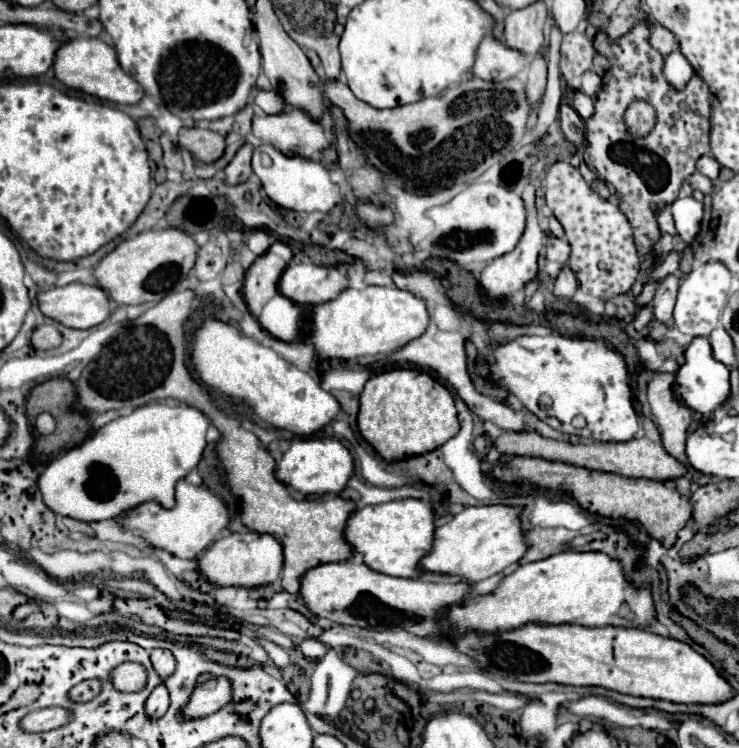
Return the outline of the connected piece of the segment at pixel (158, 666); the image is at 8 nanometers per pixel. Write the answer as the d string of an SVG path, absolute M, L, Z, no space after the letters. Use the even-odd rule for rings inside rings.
M161 648L151 650L151 664L161 680L169 678L175 672L175 658L169 650L161 650Z

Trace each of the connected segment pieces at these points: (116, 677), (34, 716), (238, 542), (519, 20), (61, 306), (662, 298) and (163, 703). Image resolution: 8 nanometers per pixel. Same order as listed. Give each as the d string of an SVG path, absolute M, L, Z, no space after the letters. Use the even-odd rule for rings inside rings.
M125 662L125 664L119 664L117 668L113 668L111 682L119 692L137 692L145 686L147 672L141 664Z
M65 708L35 710L35 712L29 712L21 720L21 730L23 732L47 732L47 730L55 730L55 728L67 724L69 720L71 720L71 714Z
M229 534L227 538L215 540L199 558L199 572L207 582L215 586L243 586L243 588L259 588L273 584L283 568L283 546L271 534Z
M543 2L513 10L505 20L505 46L527 56L537 56L543 50L543 26L547 16L549 12Z
M67 284L63 288L49 288L37 296L39 310L75 330L87 330L107 320L109 300L99 286L87 284Z
M667 276L657 292L655 292L655 298L651 302L651 308L653 308L653 316L657 322L663 322L667 324L671 320L671 314L673 314L673 304L675 304L675 296L677 296L677 288L679 288L679 278L675 276Z
M159 684L147 698L145 702L145 714L151 718L151 720L157 720L161 718L169 708L169 692L163 684Z

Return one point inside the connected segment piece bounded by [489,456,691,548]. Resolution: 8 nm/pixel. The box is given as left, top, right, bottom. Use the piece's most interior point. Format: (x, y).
(657, 506)

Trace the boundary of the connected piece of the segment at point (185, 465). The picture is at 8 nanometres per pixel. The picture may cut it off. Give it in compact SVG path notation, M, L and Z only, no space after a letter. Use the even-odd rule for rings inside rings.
M147 404L95 430L83 444L51 460L37 480L45 504L61 516L97 522L119 518L143 502L175 506L175 484L201 460L209 420L187 404Z

